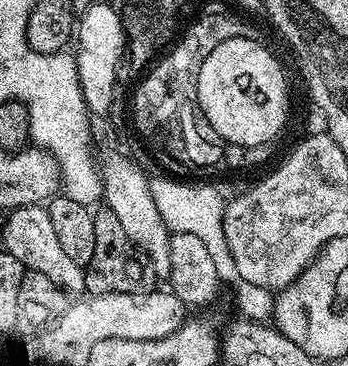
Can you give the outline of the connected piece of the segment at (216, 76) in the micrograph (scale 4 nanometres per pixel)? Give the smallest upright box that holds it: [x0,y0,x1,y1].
[198,39,290,144]

